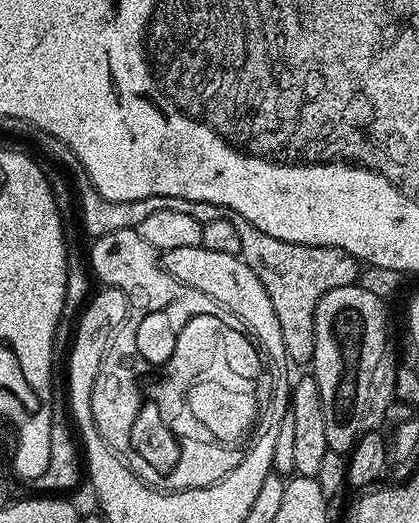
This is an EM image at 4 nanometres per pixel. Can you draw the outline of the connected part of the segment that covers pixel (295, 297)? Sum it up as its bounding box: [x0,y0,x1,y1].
[29,127,361,364]

